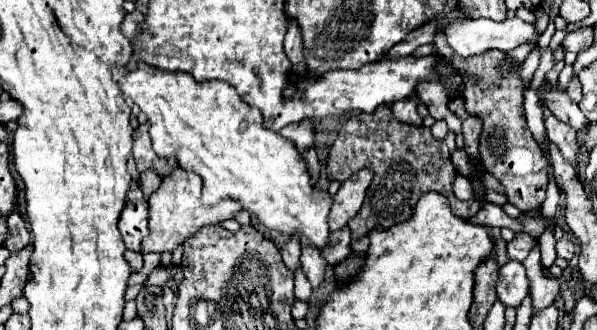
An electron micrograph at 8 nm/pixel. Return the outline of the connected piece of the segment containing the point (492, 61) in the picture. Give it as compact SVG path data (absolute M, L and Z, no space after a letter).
M487 51L477 57L459 59L457 55L451 59L451 65L459 71L463 77L465 91L465 107L471 115L477 115L483 121L483 133L481 133L481 159L485 169L495 175L507 189L507 199L517 209L533 211L541 209L545 201L545 189L549 183L547 173L547 159L533 139L523 111L523 83L517 75L519 69L511 71L511 75L499 75L497 65L499 59L503 59L505 53L499 51Z

